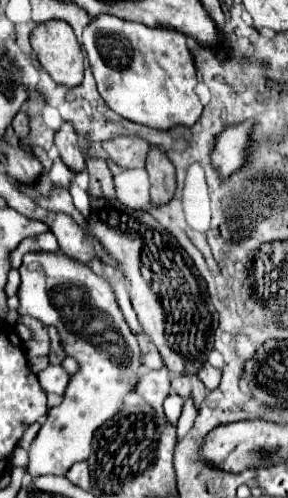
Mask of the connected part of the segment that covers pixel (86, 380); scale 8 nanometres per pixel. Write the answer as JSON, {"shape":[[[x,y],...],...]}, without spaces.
{"shape":[[[33,251],[23,257],[23,265],[19,267],[21,283],[19,283],[19,315],[35,317],[43,321],[45,325],[53,325],[59,329],[61,341],[65,345],[67,355],[77,359],[79,371],[71,377],[69,387],[63,395],[61,405],[49,411],[47,421],[43,423],[39,435],[35,437],[31,449],[29,449],[29,475],[65,475],[73,463],[85,461],[91,453],[91,437],[93,431],[107,421],[107,417],[113,417],[121,405],[123,397],[135,389],[137,373],[141,367],[141,353],[137,345],[137,337],[131,333],[129,325],[125,323],[115,293],[109,287],[109,283],[91,271],[87,265],[79,265],[79,261],[71,261],[71,257],[63,253],[47,253],[47,251]]]}

